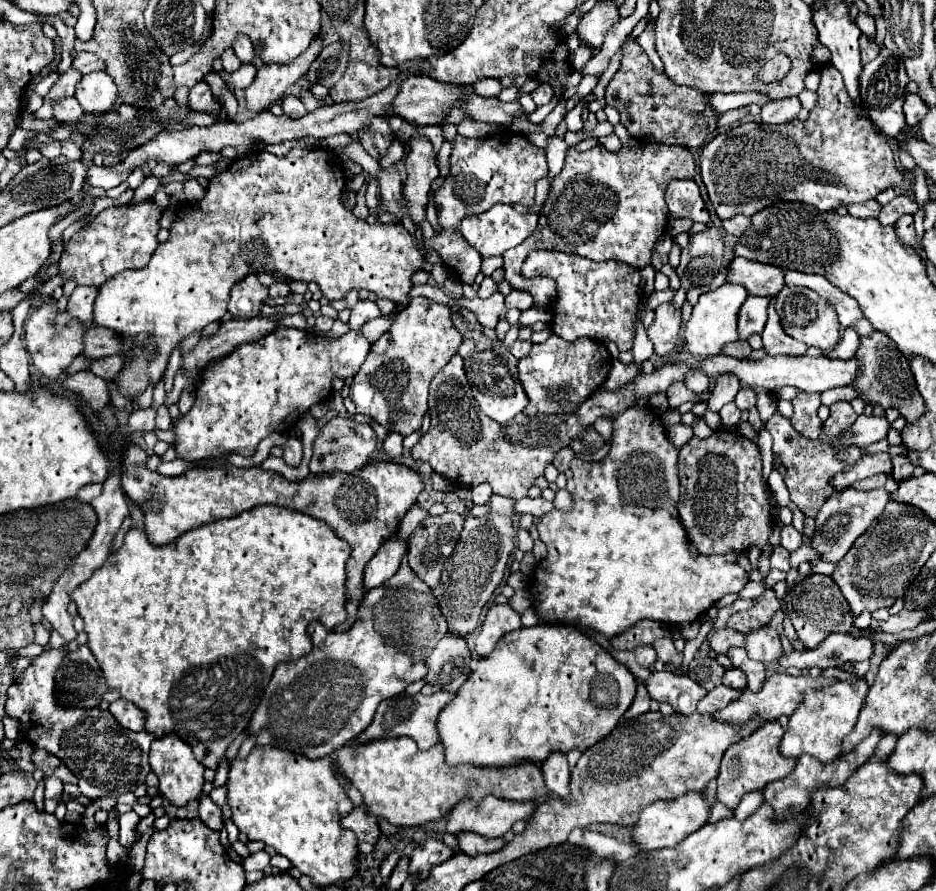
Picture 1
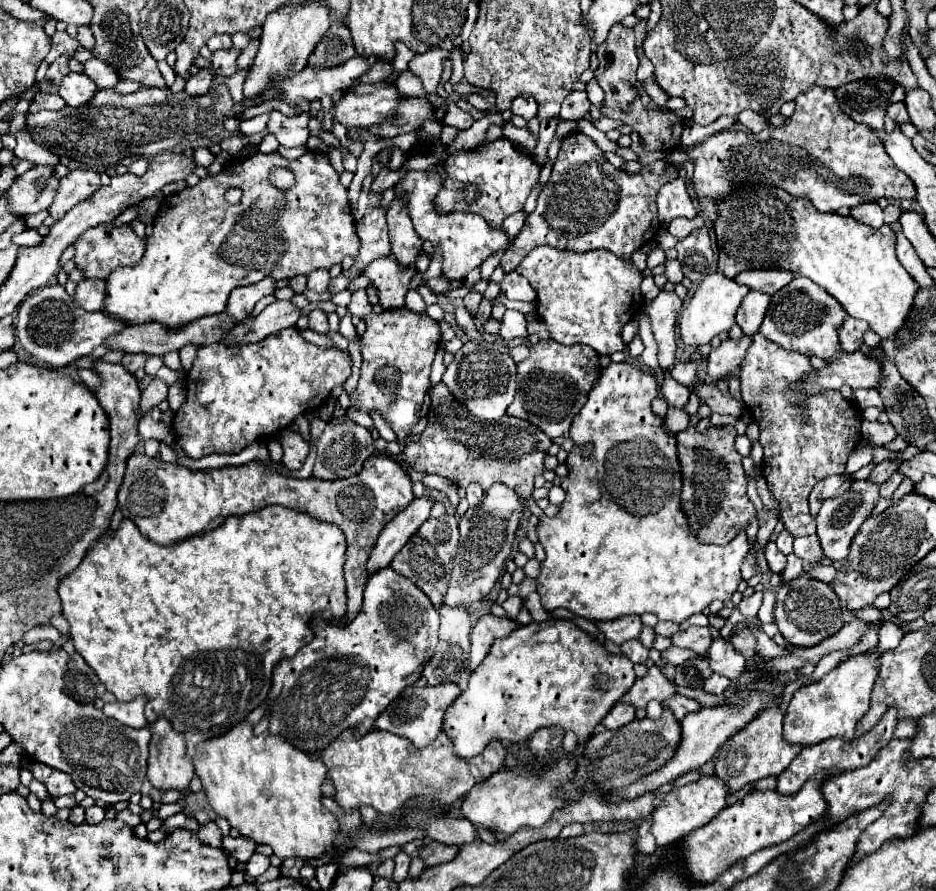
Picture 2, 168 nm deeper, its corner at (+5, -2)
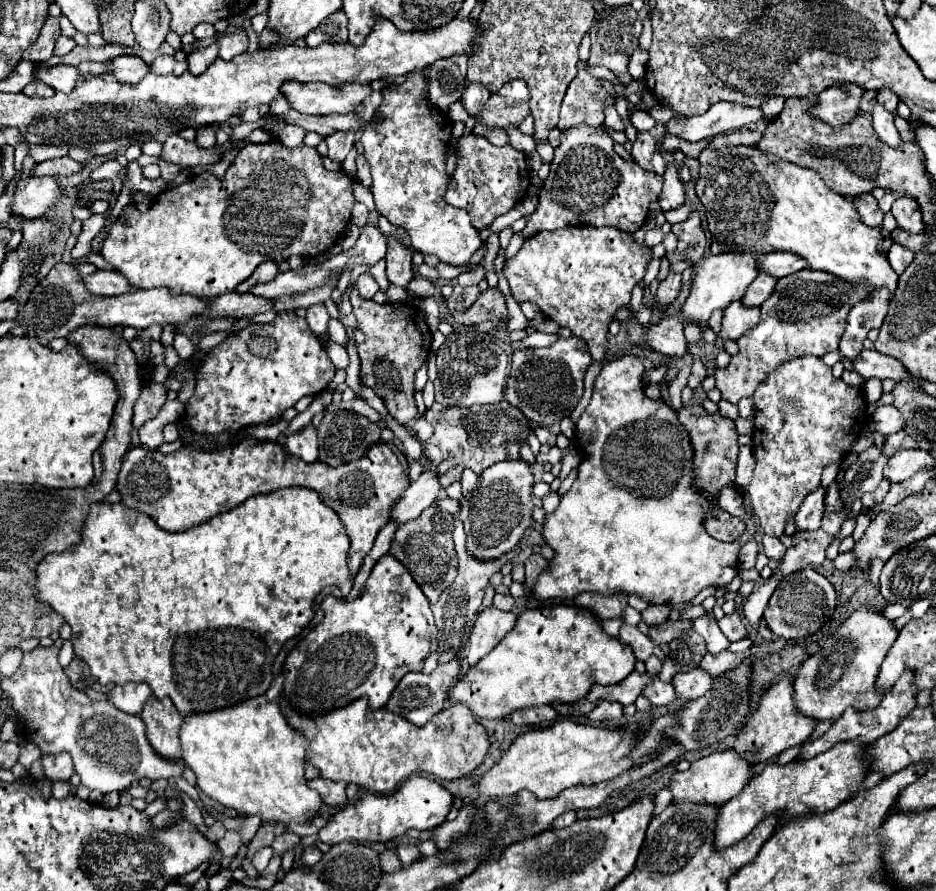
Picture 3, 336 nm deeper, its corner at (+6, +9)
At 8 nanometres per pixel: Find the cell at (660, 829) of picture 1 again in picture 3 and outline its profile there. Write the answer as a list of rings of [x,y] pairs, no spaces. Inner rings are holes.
[[[734,750],[714,752],[706,758],[700,758],[696,762],[692,762],[686,772],[674,772],[674,776],[668,784],[668,790],[672,792],[672,802],[674,804],[692,802],[692,804],[722,806],[724,802],[728,802],[730,798],[740,794],[744,784],[748,784],[750,774],[752,774],[752,764],[742,762],[742,758]]]

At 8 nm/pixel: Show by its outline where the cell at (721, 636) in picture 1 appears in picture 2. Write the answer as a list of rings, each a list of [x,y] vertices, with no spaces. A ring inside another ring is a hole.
[[[689,627],[687,631],[679,631],[675,635],[671,635],[671,643],[675,647],[683,647],[683,649],[691,649],[697,655],[705,655],[709,651],[711,645],[711,633],[709,627]]]

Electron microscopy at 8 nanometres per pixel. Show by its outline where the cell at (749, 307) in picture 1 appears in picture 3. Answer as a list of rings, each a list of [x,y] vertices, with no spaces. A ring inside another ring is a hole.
[[[758,274],[756,276],[756,280],[748,286],[748,290],[746,290],[746,294],[742,296],[742,302],[744,302],[744,306],[760,306],[770,294],[772,294],[772,290],[774,290],[774,284],[776,284],[776,278],[772,278],[770,274]]]

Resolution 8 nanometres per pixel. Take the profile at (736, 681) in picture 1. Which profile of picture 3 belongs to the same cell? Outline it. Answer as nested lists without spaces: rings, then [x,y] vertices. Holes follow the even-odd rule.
[[[696,668],[684,674],[676,674],[672,684],[676,686],[676,690],[680,690],[682,700],[696,700],[712,688],[712,676],[706,670]]]

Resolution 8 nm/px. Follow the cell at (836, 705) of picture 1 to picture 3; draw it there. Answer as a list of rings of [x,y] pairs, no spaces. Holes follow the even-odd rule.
[[[858,608],[828,640],[822,644],[820,652],[810,656],[794,680],[794,704],[800,714],[814,720],[838,720],[846,708],[858,712],[872,710],[880,704],[874,682],[882,660],[892,648],[898,630],[892,622],[882,616],[882,612],[872,608]],[[826,654],[826,656],[824,656]]]

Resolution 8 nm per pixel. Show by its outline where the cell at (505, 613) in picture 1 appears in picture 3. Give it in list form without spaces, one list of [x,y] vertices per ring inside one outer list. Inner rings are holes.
[[[494,606],[484,608],[474,622],[466,660],[470,664],[476,664],[482,656],[486,656],[504,638],[506,632],[510,632],[514,628],[514,622],[516,622],[514,612],[504,612]]]

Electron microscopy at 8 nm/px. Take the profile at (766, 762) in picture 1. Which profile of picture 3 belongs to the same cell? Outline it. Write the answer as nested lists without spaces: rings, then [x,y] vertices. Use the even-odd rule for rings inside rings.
[[[780,680],[778,684],[770,686],[760,700],[760,706],[754,714],[748,716],[746,724],[740,728],[740,732],[734,738],[732,750],[736,750],[746,762],[768,762],[772,756],[782,754],[788,748],[794,748],[798,744],[804,744],[810,734],[814,732],[816,722],[812,718],[804,718],[802,714],[796,714],[796,708],[792,706],[792,682]]]

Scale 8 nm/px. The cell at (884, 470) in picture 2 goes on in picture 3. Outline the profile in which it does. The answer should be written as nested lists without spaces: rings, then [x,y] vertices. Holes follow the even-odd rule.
[[[900,430],[900,432],[892,434],[892,436],[888,436],[882,452],[884,452],[886,456],[892,456],[892,454],[894,454],[896,450],[900,450],[900,448],[918,448],[918,446],[916,446],[916,440],[910,438],[904,430]]]

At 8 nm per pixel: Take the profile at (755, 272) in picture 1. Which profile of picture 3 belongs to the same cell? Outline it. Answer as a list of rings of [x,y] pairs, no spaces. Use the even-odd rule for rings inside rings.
[[[776,252],[776,254],[764,254],[758,262],[758,270],[772,274],[774,278],[784,278],[792,272],[798,272],[802,268],[808,268],[804,258],[788,252]]]

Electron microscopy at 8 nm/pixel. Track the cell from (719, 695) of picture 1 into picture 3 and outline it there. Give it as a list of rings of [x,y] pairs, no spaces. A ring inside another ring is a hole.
[[[658,678],[652,680],[652,686],[648,686],[648,690],[644,690],[644,696],[654,704],[654,706],[666,706],[670,702],[674,702],[678,698],[676,690],[672,684],[660,682]]]

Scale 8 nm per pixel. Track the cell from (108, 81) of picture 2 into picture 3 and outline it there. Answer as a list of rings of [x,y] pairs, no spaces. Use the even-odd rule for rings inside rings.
[[[116,56],[104,64],[106,64],[106,74],[114,76],[118,82],[128,82],[128,84],[140,82],[142,76],[150,72],[148,64],[138,56]]]

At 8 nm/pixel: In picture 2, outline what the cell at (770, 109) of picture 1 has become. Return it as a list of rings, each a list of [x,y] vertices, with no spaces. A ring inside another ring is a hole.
[[[743,111],[737,119],[739,119],[739,123],[741,123],[741,125],[745,125],[751,133],[755,134],[758,134],[759,131],[763,131],[763,129],[765,129],[765,125],[767,125],[767,117],[757,115],[755,111]]]

